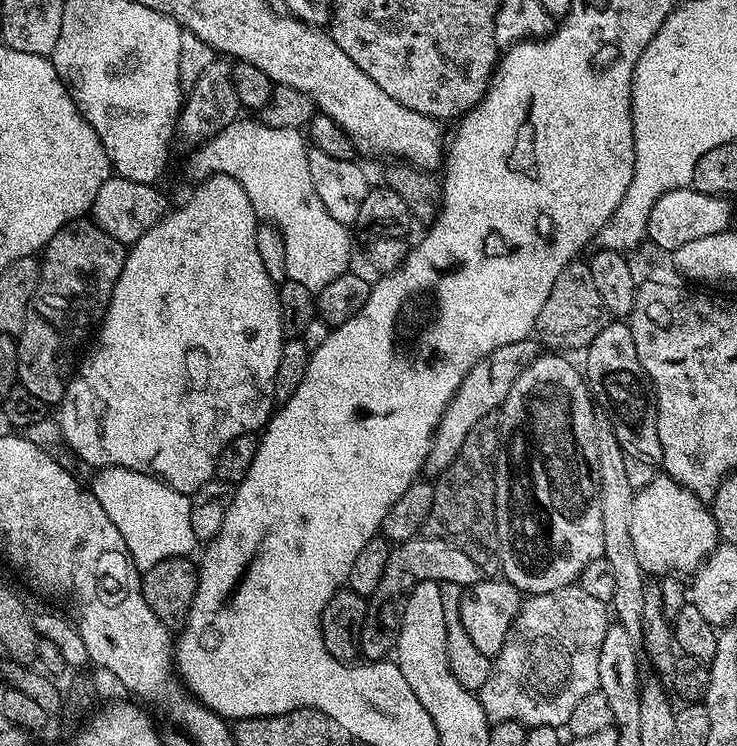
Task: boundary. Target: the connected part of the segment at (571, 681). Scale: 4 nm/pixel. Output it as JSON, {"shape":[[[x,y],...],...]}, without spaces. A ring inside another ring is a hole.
{"shape":[[[579,586],[537,596],[529,595],[521,603],[518,618],[512,623],[502,650],[494,657],[492,673],[486,686],[482,686],[478,693],[480,705],[489,721],[509,720],[528,728],[550,726],[563,729],[574,706],[578,706],[586,694],[599,689],[598,656],[609,625],[609,605],[598,602],[598,598],[586,594],[586,590]]]}

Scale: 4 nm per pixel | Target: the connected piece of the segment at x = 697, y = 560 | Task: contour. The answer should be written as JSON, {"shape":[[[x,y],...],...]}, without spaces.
{"shape":[[[658,474],[646,487],[639,489],[632,497],[632,517],[630,518],[630,539],[634,542],[634,555],[638,558],[638,566],[646,574],[652,572],[656,578],[663,578],[673,574],[687,574],[695,573],[696,569],[703,564],[704,560],[711,552],[716,549],[717,544],[721,543],[720,531],[714,522],[709,505],[703,500],[699,500],[696,495],[690,490],[683,488],[678,482],[674,482],[674,478],[670,478],[667,474]]]}

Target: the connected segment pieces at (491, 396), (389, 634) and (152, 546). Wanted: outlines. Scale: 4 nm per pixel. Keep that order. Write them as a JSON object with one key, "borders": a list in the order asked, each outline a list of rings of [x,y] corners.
{"borders":[[[[535,339],[510,342],[506,346],[498,346],[498,350],[482,358],[468,371],[466,378],[462,378],[458,390],[452,395],[452,401],[446,406],[436,432],[432,436],[432,445],[424,460],[423,471],[425,473],[439,474],[452,465],[454,458],[465,451],[466,434],[470,434],[470,430],[482,418],[503,409],[506,394],[510,394],[510,386],[514,386],[518,374],[522,374],[526,366],[536,361],[537,355],[538,344]]],[[[417,538],[395,545],[390,554],[390,562],[386,562],[386,574],[382,574],[382,582],[378,582],[378,590],[374,590],[374,594],[366,604],[368,625],[365,628],[363,625],[358,636],[358,648],[362,656],[364,652],[363,659],[368,662],[380,662],[393,655],[400,630],[400,616],[398,604],[392,600],[399,601],[405,594],[411,592],[418,582],[435,580],[440,584],[458,582],[467,586],[478,583],[481,578],[480,567],[467,554],[462,554],[458,546],[450,546],[450,542]]],[[[101,468],[95,475],[90,483],[92,497],[106,510],[110,522],[118,526],[118,534],[122,534],[128,554],[142,574],[166,558],[193,555],[198,541],[194,526],[190,526],[192,501],[185,493],[174,490],[155,476],[129,468]]]]}

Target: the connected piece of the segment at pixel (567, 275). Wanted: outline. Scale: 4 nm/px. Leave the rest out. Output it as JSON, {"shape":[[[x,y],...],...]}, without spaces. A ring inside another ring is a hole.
{"shape":[[[573,262],[566,265],[562,274],[558,274],[558,278],[554,278],[554,286],[550,286],[550,294],[542,305],[542,310],[538,310],[534,332],[541,345],[549,344],[552,347],[549,349],[584,350],[598,334],[598,330],[602,330],[609,316],[608,311],[602,306],[602,298],[598,295],[594,277],[590,275],[587,263]]]}

